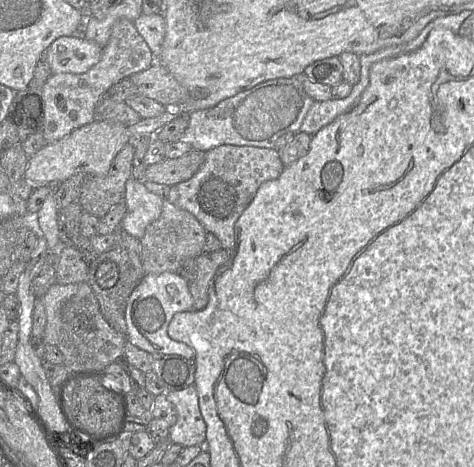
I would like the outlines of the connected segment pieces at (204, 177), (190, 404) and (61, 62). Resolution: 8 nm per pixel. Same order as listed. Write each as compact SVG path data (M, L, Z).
M221 145L205 152L205 160L189 180L170 187L166 199L179 209L191 213L221 242L222 249L234 246L234 227L264 182L277 179L284 165L274 148Z
M192 385L165 394L177 411L177 421L169 429L171 441L184 447L198 445L204 449L206 423L199 408L196 387Z
M75 36L59 37L46 49L52 74L85 73L100 60L102 50L96 42Z

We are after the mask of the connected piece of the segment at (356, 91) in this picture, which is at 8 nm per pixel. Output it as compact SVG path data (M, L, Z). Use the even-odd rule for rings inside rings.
M401 44L370 53L370 55L364 59L360 80L351 93L341 99L331 99L323 102L315 101L308 111L300 131L313 136L324 126L330 124L339 116L349 112L358 103L362 93L369 84L371 66L376 62L385 60L385 56L399 52L403 52L403 45Z

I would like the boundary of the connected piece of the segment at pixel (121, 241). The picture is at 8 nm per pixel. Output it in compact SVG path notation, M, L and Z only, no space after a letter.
M123 229L116 231L116 244L102 254L89 266L88 283L92 287L101 307L101 313L109 324L119 333L126 335L128 341L126 307L128 300L146 275L142 265L140 239L135 238Z

